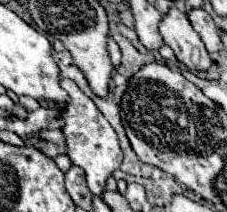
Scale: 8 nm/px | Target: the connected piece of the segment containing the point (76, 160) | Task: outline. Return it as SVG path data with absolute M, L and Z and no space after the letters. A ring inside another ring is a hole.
M60 80L62 90L68 94L66 110L62 112L62 134L66 140L66 154L72 160L74 166L80 166L86 172L86 182L92 194L100 194L106 186L106 178L122 164L122 150L118 144L118 136L114 128L108 124L108 120L102 116L102 112L96 108L96 104L72 82L72 80Z

